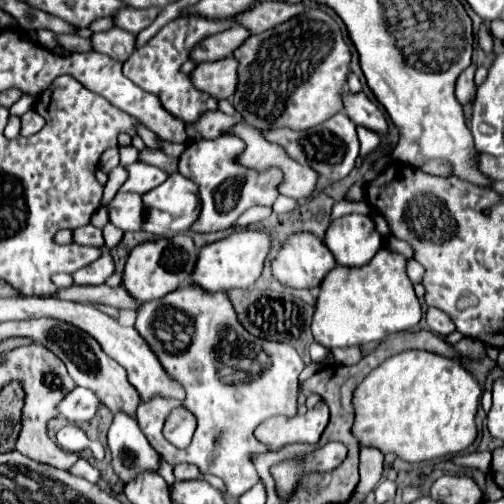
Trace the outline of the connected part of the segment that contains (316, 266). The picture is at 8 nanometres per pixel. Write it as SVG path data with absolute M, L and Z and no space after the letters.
M295 232L281 242L281 248L279 248L275 260L271 262L271 272L277 282L281 282L289 288L315 288L321 284L325 274L331 272L335 266L337 266L337 262L321 238L317 238L311 232Z

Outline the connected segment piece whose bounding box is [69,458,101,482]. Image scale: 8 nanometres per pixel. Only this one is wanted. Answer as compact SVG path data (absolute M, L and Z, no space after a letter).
M79 458L79 460L69 468L69 472L75 474L75 476L85 478L85 480L89 480L89 482L97 482L97 480L101 480L99 470L93 468L93 466L91 466L87 460L83 460L83 458Z

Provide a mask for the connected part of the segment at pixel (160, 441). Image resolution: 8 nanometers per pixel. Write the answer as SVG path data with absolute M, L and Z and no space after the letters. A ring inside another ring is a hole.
M183 284L159 300L139 304L135 328L159 358L163 370L173 380L183 384L187 392L183 404L197 416L193 442L185 450L175 448L161 434L167 414L179 406L179 400L163 400L163 396L155 396L143 402L137 408L139 428L151 446L161 454L161 458L165 458L165 462L171 466L183 462L195 464L201 474L213 474L221 478L231 496L241 496L259 482L259 474L251 458L267 450L253 436L253 430L271 416L295 416L299 374L305 366L303 360L289 344L261 340L245 332L237 322L235 310L225 292L207 294L195 284ZM227 330L233 330L237 336L231 344L233 352L229 356L239 362L227 364L221 360L221 348L225 346L221 332ZM239 344L249 344L249 350L237 354Z

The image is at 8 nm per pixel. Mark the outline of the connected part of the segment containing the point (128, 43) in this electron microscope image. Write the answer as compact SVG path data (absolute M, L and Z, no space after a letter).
M111 28L107 32L97 32L91 36L91 44L95 52L107 54L119 62L125 62L135 50L135 36L121 28Z

